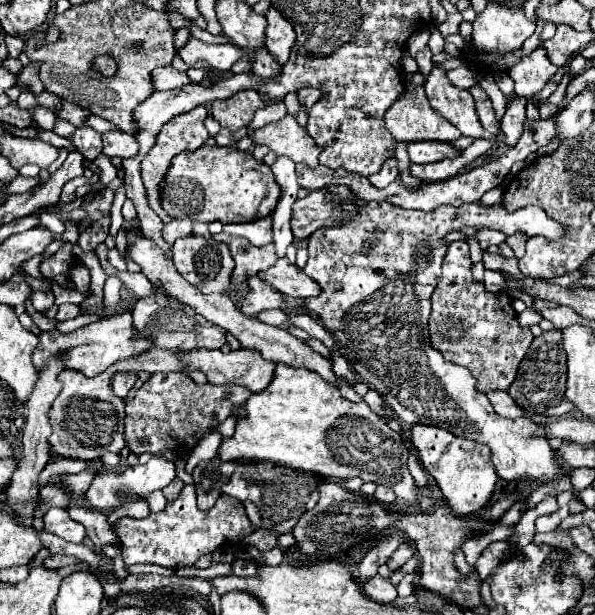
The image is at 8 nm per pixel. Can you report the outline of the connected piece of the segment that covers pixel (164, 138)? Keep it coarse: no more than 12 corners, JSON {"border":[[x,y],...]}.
{"border":[[204,105],[174,117],[142,159],[150,207],[164,223],[160,185],[172,157],[208,139]]}

